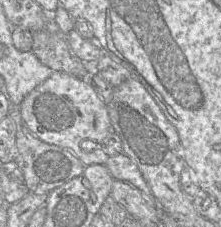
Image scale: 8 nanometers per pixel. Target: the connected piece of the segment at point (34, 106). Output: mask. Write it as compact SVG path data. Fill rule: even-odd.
M53 71L51 76L33 89L21 102L20 111L29 130L40 140L69 149L85 165L106 164L109 156L104 151L104 140L113 131L107 104L97 95L87 79Z

